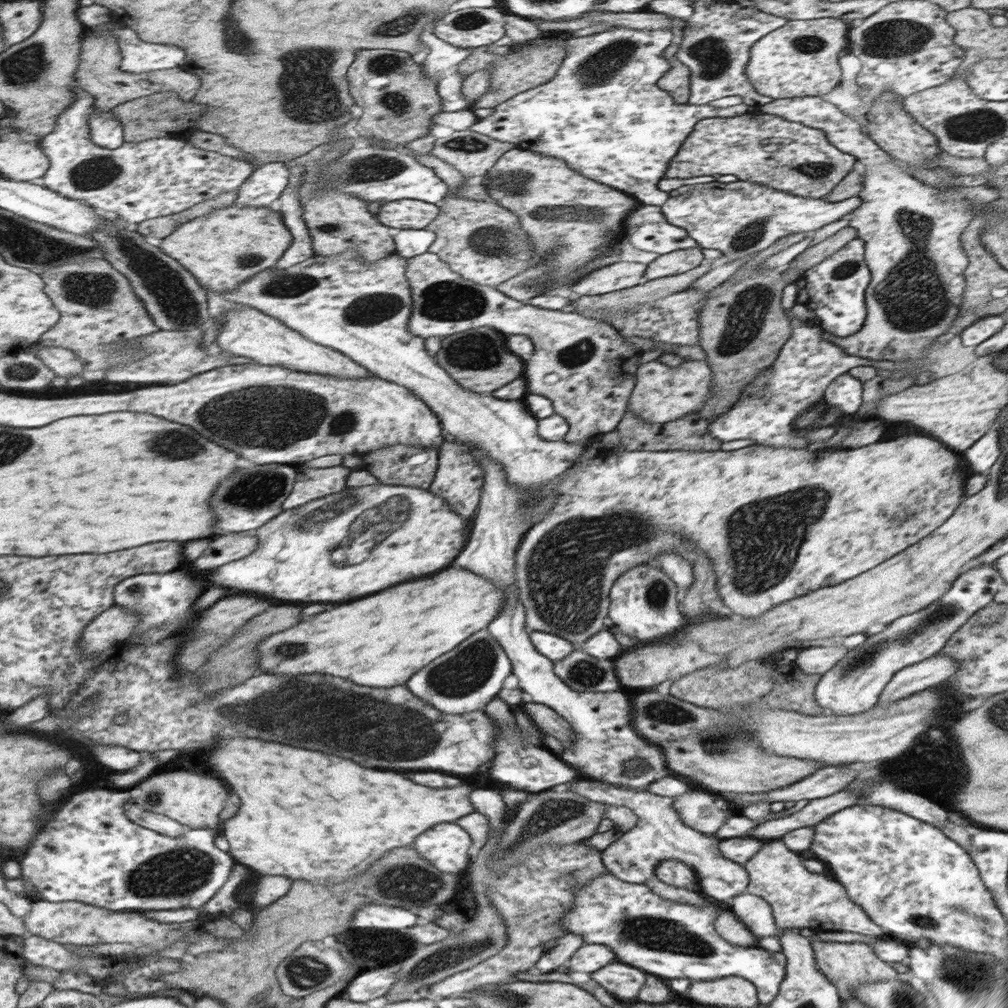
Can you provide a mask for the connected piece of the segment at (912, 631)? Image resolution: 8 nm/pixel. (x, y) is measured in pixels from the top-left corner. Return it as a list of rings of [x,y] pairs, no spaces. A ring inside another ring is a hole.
[[[994,562],[966,568],[952,587],[938,602],[926,609],[898,618],[876,635],[867,635],[860,647],[856,646],[832,666],[818,681],[816,698],[824,710],[830,710],[837,719],[870,710],[879,701],[879,695],[892,675],[905,666],[936,655],[948,639],[974,613],[993,603],[996,591],[1006,583],[1002,574],[994,568]],[[860,648],[860,650],[858,650]]]

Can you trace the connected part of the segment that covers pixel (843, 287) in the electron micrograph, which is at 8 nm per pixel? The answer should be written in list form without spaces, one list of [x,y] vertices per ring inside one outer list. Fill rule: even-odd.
[[[856,238],[803,272],[794,282],[797,288],[796,304],[813,310],[826,334],[848,337],[857,334],[866,321],[865,294],[870,281],[871,272],[865,261],[865,242]]]

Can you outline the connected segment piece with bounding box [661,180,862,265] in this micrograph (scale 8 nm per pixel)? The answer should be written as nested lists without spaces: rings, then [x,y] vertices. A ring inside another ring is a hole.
[[[716,180],[672,190],[669,200],[662,204],[661,211],[670,224],[684,228],[701,249],[720,250],[723,255],[713,261],[717,265],[756,254],[788,234],[812,233],[830,222],[845,218],[848,213],[852,214],[861,203],[862,198],[858,196],[840,202],[828,202],[820,198],[794,196],[758,182],[737,180],[721,183]]]

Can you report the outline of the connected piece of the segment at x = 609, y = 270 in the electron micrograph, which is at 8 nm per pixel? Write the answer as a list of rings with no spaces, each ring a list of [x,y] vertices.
[[[617,262],[583,276],[573,285],[573,291],[583,297],[632,288],[647,281],[646,269],[642,263]]]

